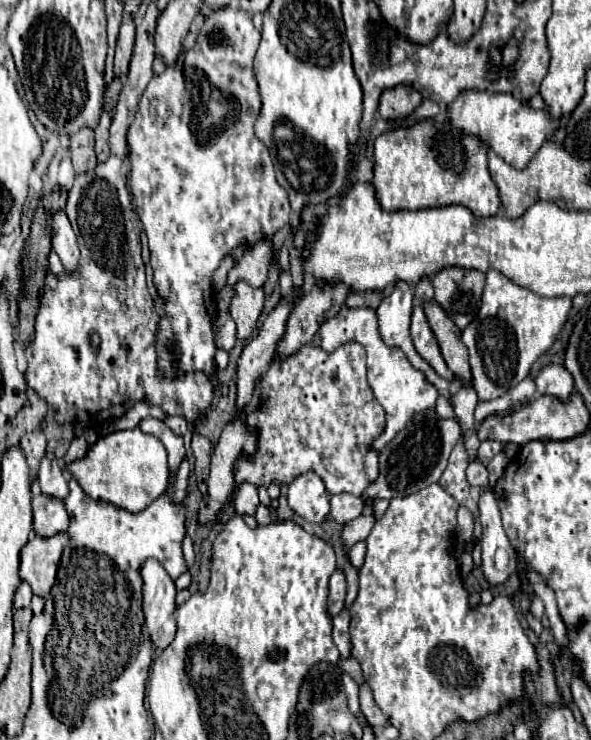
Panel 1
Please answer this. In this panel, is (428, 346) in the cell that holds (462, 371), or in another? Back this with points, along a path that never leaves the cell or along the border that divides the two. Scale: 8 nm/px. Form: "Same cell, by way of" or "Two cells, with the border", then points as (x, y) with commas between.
Two cells, with the border (423, 304), (428, 325), (430, 325), (430, 329), (434, 332), (442, 352), (442, 357), (446, 365), (454, 372), (456, 380)

